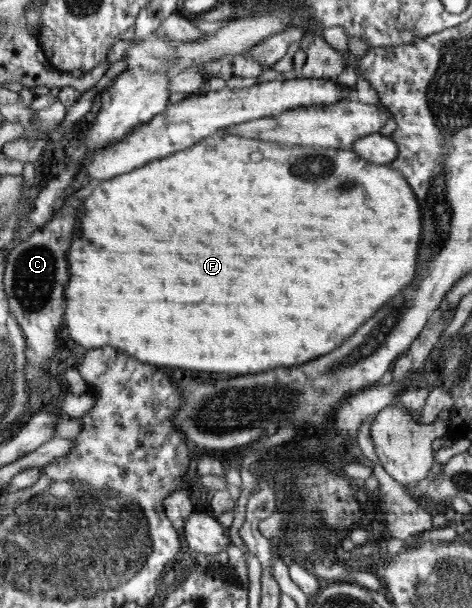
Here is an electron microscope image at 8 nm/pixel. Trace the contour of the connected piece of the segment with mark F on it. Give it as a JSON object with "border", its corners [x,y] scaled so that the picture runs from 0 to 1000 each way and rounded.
{"border":[[[487,212],[464,214],[356,260],[318,265],[288,281],[216,298],[195,311],[191,324],[178,327],[178,340],[167,347],[169,380],[161,380],[161,400],[153,403],[153,419],[144,419],[144,426],[153,426],[153,462],[144,464],[140,479],[144,551],[184,576],[237,569],[322,600],[403,610],[517,617],[648,597],[712,574],[733,551],[746,551],[877,459],[877,426],[890,393],[890,337],[881,331],[886,327],[847,281],[824,271],[788,271],[746,247],[595,238],[492,220]]]}

